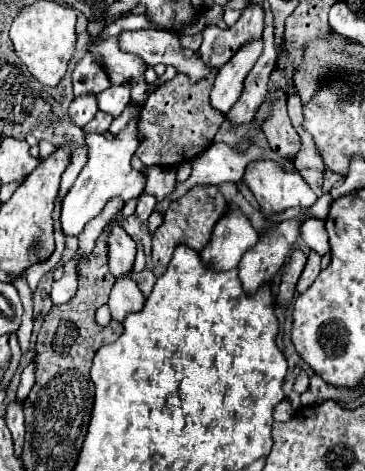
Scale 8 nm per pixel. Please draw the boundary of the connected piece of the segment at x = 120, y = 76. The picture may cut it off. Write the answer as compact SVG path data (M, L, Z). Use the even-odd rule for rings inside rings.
M115 36L93 46L91 54L101 58L101 62L103 62L103 66L105 66L109 78L111 78L111 84L131 82L131 102L141 104L141 106L145 104L145 100L147 100L145 92L147 92L149 86L143 78L145 62L141 62L141 58L137 58L135 54L121 52Z

